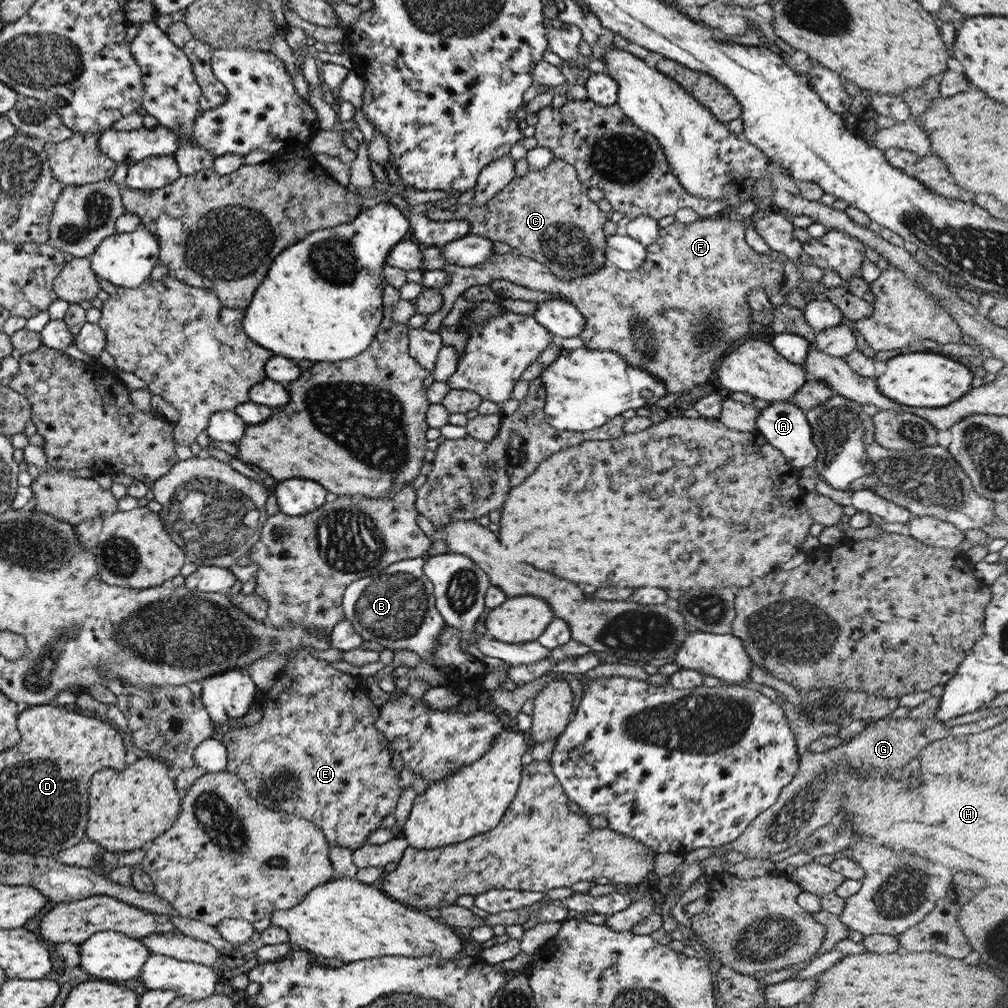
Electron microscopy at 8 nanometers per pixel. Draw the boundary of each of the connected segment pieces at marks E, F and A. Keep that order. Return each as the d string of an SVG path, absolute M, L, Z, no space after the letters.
M312 649L285 653L285 666L269 689L273 704L265 704L263 716L251 726L227 728L220 742L226 749L225 771L236 774L251 798L266 809L294 814L321 829L330 848L359 848L381 820L398 803L399 775L391 768L391 753L374 727L379 708L367 696L366 678L335 670L327 661L311 656Z
M714 217L699 218L689 224L673 221L670 225L658 230L658 237L645 247L646 257L641 267L636 270L619 271L607 264L597 268L593 274L566 281L553 276L541 263L521 254L499 254L490 256L483 265L459 267L445 264L440 269L447 272L448 281L438 290L443 304L437 312L428 315L423 328L427 331L438 331L441 320L450 311L455 299L469 286L488 285L496 278L509 280L529 290L557 292L562 298L575 305L584 318L584 327L579 338L588 349L610 350L617 353L629 366L647 370L659 382L664 384L668 394L677 394L701 386L723 354L738 346L746 338L751 326L751 312L748 305L748 292L764 290L768 296L775 295L776 286L784 280L782 265L775 258L753 251L743 240L746 223L741 220L717 219Z
M791 402L771 403L759 411L755 420L758 432L773 448L776 448L786 461L797 470L801 470L815 462L817 456L816 446L811 438L809 423L804 418L804 411Z

